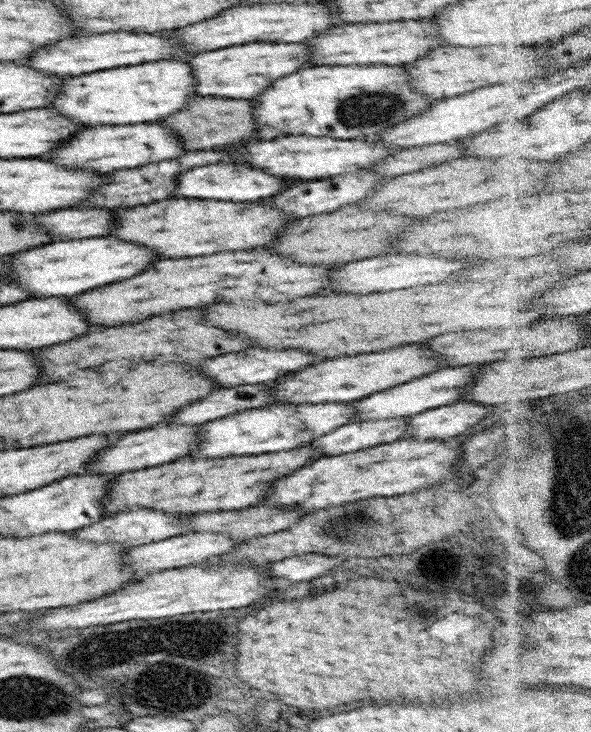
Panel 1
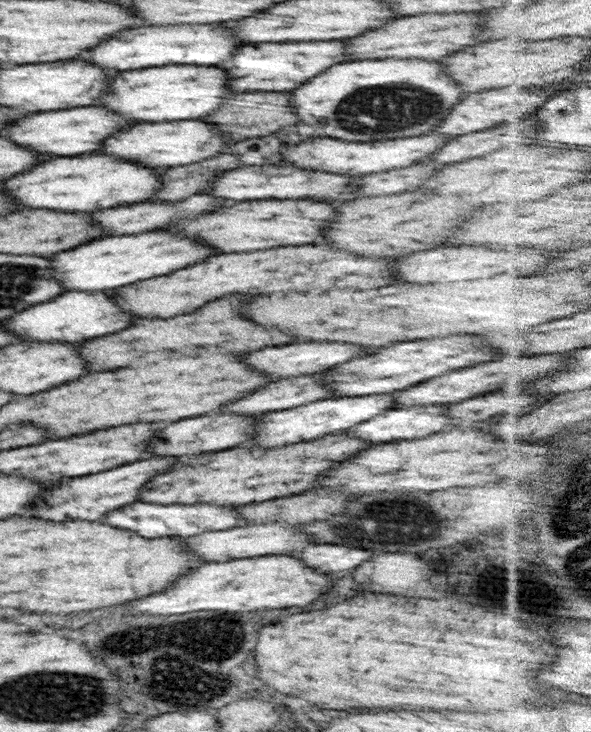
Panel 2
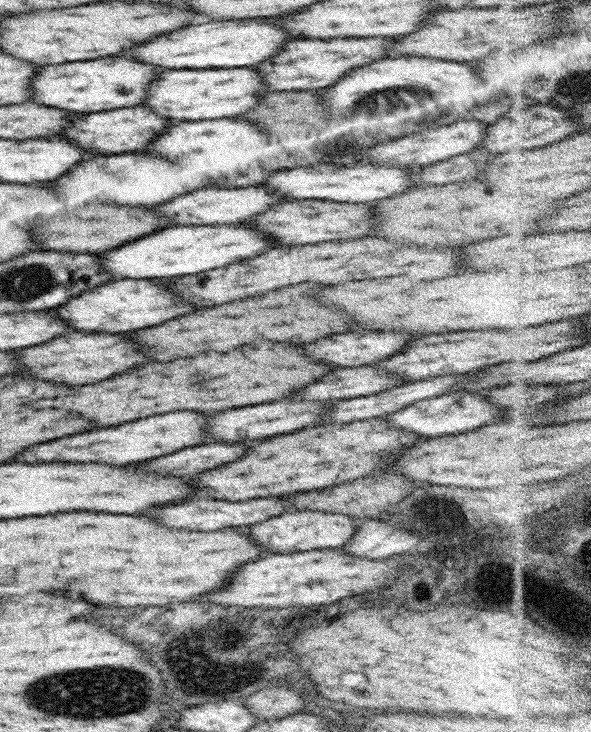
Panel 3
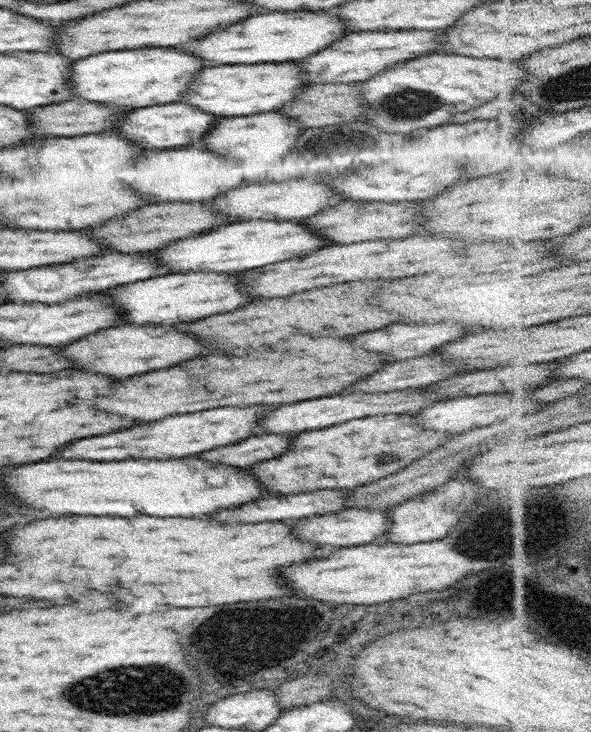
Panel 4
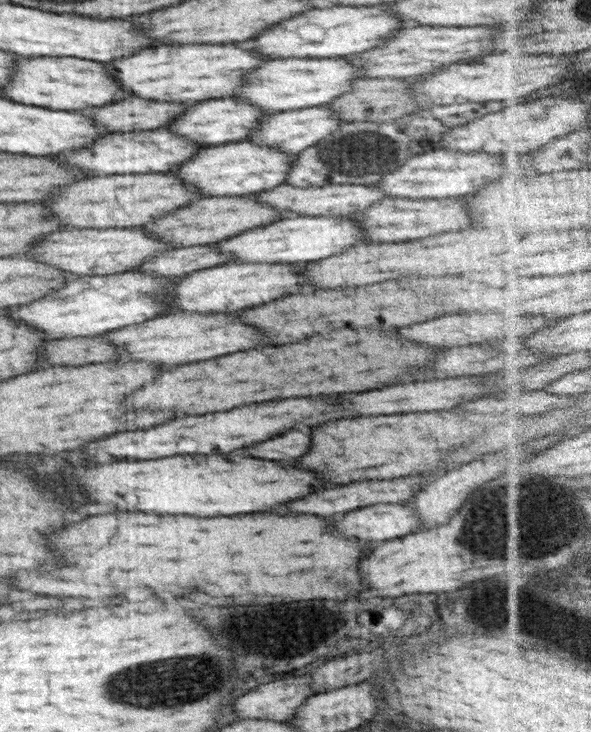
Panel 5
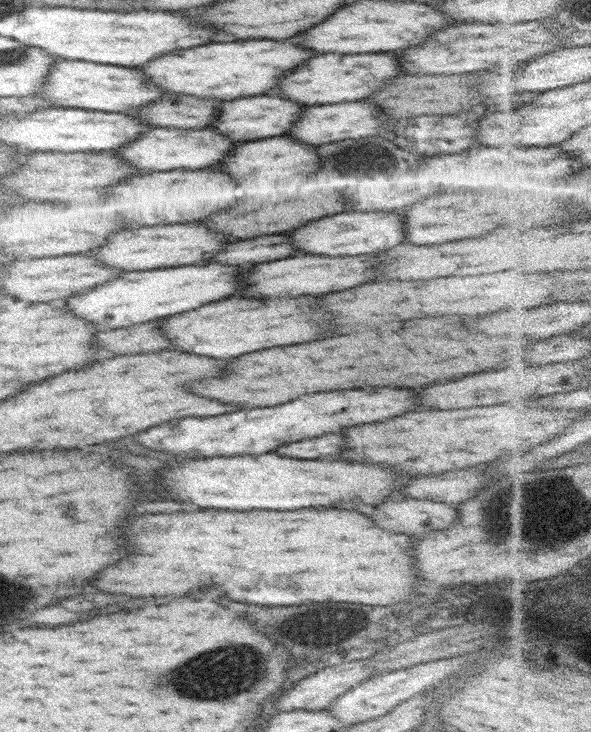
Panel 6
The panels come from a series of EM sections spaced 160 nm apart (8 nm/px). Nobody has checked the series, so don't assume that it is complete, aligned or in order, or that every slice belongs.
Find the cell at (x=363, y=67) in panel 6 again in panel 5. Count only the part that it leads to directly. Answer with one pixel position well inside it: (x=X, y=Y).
(x=286, y=85)

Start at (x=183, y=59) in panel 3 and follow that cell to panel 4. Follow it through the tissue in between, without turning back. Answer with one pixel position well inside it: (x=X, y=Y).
(x=278, y=37)

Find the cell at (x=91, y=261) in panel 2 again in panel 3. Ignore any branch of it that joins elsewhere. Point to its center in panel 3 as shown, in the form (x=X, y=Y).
(x=179, y=251)

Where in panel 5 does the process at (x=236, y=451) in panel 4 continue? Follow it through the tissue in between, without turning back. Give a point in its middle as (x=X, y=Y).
(x=288, y=446)

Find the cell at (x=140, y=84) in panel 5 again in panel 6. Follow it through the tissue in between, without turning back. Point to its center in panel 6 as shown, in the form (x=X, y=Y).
(x=249, y=69)

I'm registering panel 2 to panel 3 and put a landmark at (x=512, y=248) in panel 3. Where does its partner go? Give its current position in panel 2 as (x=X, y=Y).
(x=506, y=250)

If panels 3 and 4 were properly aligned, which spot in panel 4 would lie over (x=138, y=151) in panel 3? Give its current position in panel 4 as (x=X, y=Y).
(x=138, y=150)

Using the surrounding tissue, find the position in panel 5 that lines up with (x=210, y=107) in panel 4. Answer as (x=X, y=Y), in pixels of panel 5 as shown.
(x=216, y=107)

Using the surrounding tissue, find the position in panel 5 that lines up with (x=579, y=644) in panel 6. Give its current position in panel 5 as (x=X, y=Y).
(x=574, y=644)

